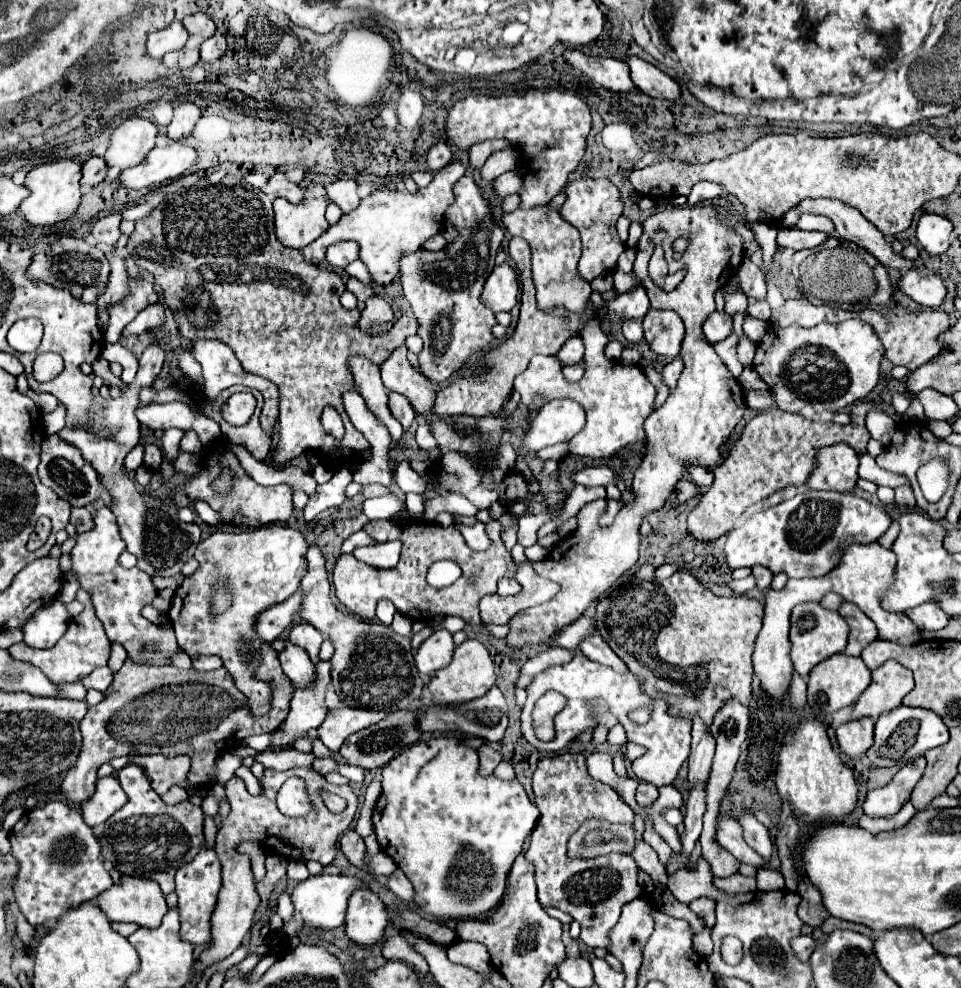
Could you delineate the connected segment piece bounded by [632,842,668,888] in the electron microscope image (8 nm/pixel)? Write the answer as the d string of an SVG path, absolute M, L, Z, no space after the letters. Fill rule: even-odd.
M644 842L644 844L636 844L636 850L632 852L632 858L638 862L640 870L644 870L646 874L650 874L652 882L658 886L658 888L664 888L666 882L668 882L668 876L666 876L666 868L660 864L656 852Z

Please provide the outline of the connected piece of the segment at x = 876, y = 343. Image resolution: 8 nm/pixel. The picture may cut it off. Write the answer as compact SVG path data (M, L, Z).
M852 318L842 324L818 324L814 328L802 328L798 324L790 324L786 328L780 328L778 324L770 324L768 332L762 336L762 340L756 346L756 356L752 368L760 374L760 378L768 384L770 394L776 400L776 406L786 412L800 412L804 406L814 408L816 414L820 412L840 412L854 402L862 400L878 382L880 362L882 362L884 346L874 332L870 324L864 324L864 320Z

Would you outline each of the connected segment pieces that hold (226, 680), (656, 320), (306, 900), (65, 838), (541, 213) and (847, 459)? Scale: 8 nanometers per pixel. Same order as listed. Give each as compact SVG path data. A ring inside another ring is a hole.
M270 644L262 646L262 664L256 674L260 680L276 684L272 708L262 718L252 718L244 708L246 698L234 688L226 668L196 672L194 668L178 670L176 666L140 666L126 660L104 692L104 700L92 706L80 722L84 736L82 752L60 786L62 794L68 802L80 808L94 794L96 772L104 762L116 756L158 752L164 756L188 754L192 760L188 780L192 784L212 786L216 782L214 764L224 750L236 748L246 736L274 732L288 714L288 696L294 688L280 668L278 652L274 652Z
M648 310L642 320L644 340L650 350L664 358L676 358L680 354L680 344L684 338L684 324L670 310Z
M310 876L310 884L308 884L308 892L294 892L292 900L294 900L294 920L284 924L282 932L284 936L292 938L296 936L296 932L302 926L312 926L312 928L326 928L326 930L334 930L338 926L344 924L344 916L346 916L346 906L348 906L348 898L352 896L354 890L362 888L364 882L360 878L354 876Z
M46 802L46 806L26 812L10 832L10 844L20 862L20 872L14 880L16 904L32 926L56 922L66 910L94 900L112 886L92 828L66 802Z
M546 206L530 208L530 210L514 210L502 216L504 228L512 236L520 236L528 242L532 250L532 272L536 286L536 304L542 312L550 312L554 308L566 308L570 312L584 312L586 302L590 298L590 284L580 278L576 264L580 260L580 234L574 226L564 222L556 210L548 210Z
M848 444L822 448L818 454L818 468L808 480L814 490L852 492L858 480L858 454Z

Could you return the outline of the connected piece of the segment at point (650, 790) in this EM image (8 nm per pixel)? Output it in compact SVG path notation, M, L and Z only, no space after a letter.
M640 782L638 792L636 792L636 802L638 802L642 808L648 808L648 806L652 806L652 802L654 802L656 798L658 798L658 788L652 786L652 784Z

